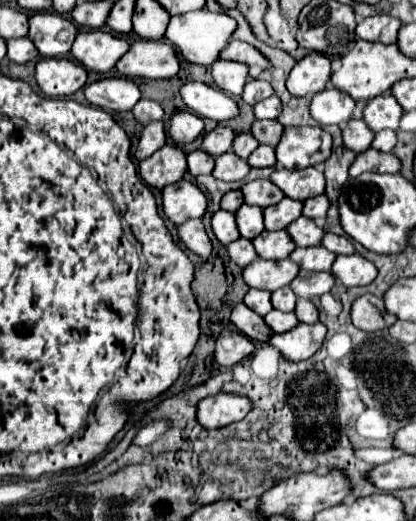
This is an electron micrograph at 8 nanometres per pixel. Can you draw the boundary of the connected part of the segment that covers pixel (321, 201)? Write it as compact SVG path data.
M321 194L321 196L315 196L315 198L305 200L303 216L323 222L323 220L325 220L325 216L327 216L327 210L329 210L329 198L327 198L325 194Z

